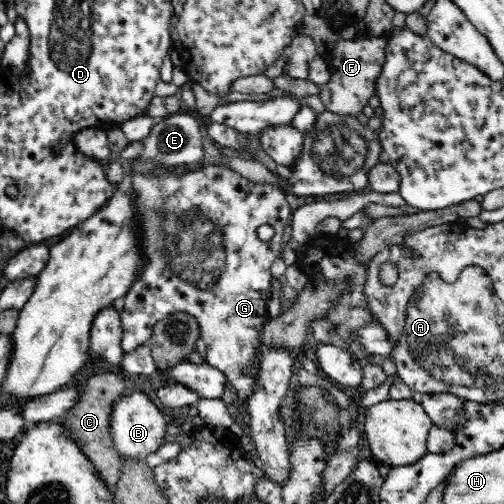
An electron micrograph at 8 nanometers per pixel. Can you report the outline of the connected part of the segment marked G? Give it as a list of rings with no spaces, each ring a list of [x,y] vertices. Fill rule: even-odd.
[[[134,159],[131,161],[132,167],[132,183],[131,188],[135,192],[135,206],[137,206],[137,220],[139,220],[139,234],[140,234],[140,245],[142,245],[142,251],[140,255],[146,257],[146,266],[144,270],[140,272],[138,280],[132,284],[124,296],[126,305],[120,312],[121,323],[122,323],[122,349],[124,352],[129,353],[136,350],[138,346],[147,344],[152,336],[152,330],[154,324],[163,320],[165,317],[171,316],[176,312],[184,312],[194,316],[198,323],[200,323],[200,338],[196,340],[196,350],[202,356],[204,362],[210,366],[217,368],[224,375],[226,375],[227,381],[233,386],[237,392],[235,405],[238,405],[237,414],[244,414],[246,410],[246,404],[252,391],[255,390],[257,383],[259,382],[259,367],[261,362],[258,361],[260,358],[260,347],[262,346],[262,326],[266,324],[269,319],[267,315],[268,302],[271,300],[270,295],[270,284],[273,281],[271,274],[271,267],[274,264],[274,260],[282,252],[282,238],[284,234],[284,225],[287,224],[288,218],[290,218],[291,210],[290,203],[286,201],[286,194],[282,192],[280,187],[268,183],[256,183],[250,181],[248,178],[242,177],[236,171],[224,166],[224,165],[212,165],[207,167],[201,167],[198,170],[184,171],[181,175],[174,175],[172,168],[162,163],[152,163],[150,159]],[[262,224],[269,224],[274,228],[274,237],[270,241],[262,241],[258,238],[256,230]]]

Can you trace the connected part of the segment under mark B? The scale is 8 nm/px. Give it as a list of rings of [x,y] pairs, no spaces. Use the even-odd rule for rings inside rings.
[[[132,390],[118,398],[112,406],[110,434],[121,456],[145,461],[148,454],[158,450],[166,442],[166,421],[160,410],[150,398],[139,390]]]

